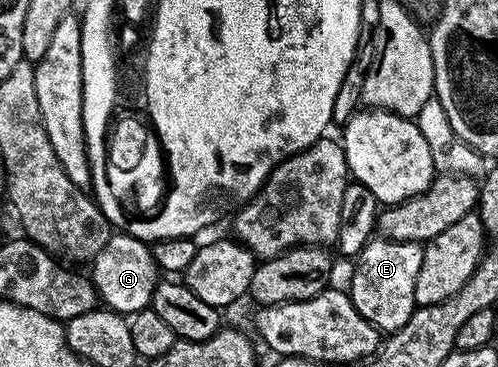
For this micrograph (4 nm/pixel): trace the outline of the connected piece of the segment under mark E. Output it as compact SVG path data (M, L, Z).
M381 236L371 238L370 243L356 256L358 267L350 278L348 293L356 312L371 322L379 332L393 332L404 328L414 315L416 272L420 272L422 246L417 242L393 242Z

